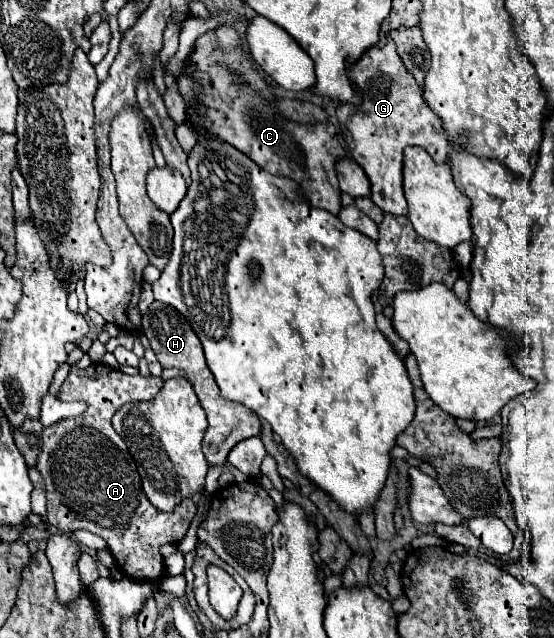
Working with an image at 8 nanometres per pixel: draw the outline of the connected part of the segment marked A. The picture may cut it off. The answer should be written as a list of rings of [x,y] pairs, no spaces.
[[[91,364],[85,370],[71,366],[69,376],[63,382],[57,398],[61,402],[83,400],[87,404],[87,410],[81,416],[75,416],[71,420],[59,420],[59,422],[43,428],[43,446],[41,446],[41,454],[37,456],[37,470],[41,472],[41,476],[45,480],[45,488],[47,488],[47,520],[49,520],[49,524],[53,524],[55,528],[59,528],[63,532],[89,530],[89,532],[95,532],[97,536],[105,538],[111,554],[117,560],[119,570],[127,578],[145,580],[145,582],[157,582],[163,578],[165,568],[163,568],[163,558],[159,554],[159,548],[161,548],[161,544],[167,544],[167,542],[175,544],[175,542],[183,540],[183,536],[187,534],[187,528],[197,512],[197,506],[191,498],[187,498],[187,500],[183,500],[183,504],[179,504],[179,508],[175,508],[175,512],[159,512],[159,508],[155,508],[147,500],[147,496],[141,488],[137,464],[129,456],[123,438],[113,430],[111,416],[125,402],[139,400],[139,398],[141,400],[155,398],[155,394],[161,390],[161,384],[163,384],[163,380],[159,376],[149,376],[149,378],[145,378],[141,374],[127,376],[105,364]]]

